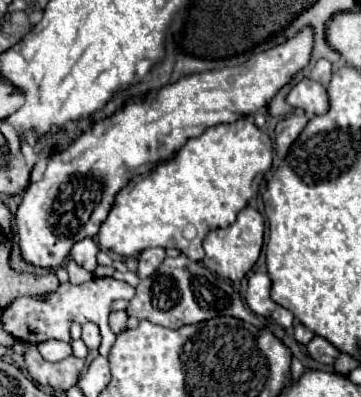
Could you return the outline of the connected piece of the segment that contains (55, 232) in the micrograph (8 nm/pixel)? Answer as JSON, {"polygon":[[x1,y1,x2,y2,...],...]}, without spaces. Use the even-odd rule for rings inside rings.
{"polygon":[[304,26,304,30,296,32,286,42,272,46,260,54,254,54,248,62,220,68,220,70,206,70,196,72,180,78,174,84,166,84,156,92,156,98,142,100,142,102,128,102,112,116,96,122,92,130,78,136,66,148,54,152,48,160,48,168,38,182,32,182,24,190,22,204,16,212,16,228,18,228,18,244,26,262,44,268,56,268,60,262,70,254,70,248,84,238,92,238,98,234,102,222,106,220,108,212,114,206,116,194,132,180,136,174,148,174,156,164,170,160,188,138,200,136,206,128,230,122,230,116,250,116,256,114,260,108,268,106,268,102,276,96,276,92,286,86,298,72,302,72,312,56,314,48,314,28]]}

